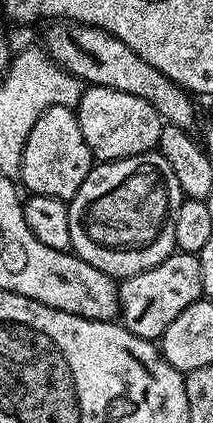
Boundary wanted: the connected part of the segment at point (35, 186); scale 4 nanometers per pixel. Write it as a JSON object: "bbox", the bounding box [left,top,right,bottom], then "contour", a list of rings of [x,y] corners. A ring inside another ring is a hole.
{"bbox":[20,106,95,200],"contour":[[[53,106],[42,113],[40,120],[32,124],[32,132],[28,132],[22,153],[20,182],[23,187],[27,186],[30,194],[69,200],[76,196],[80,184],[84,184],[95,164],[94,153],[84,140],[84,132],[80,132],[77,113],[69,106]]]}

